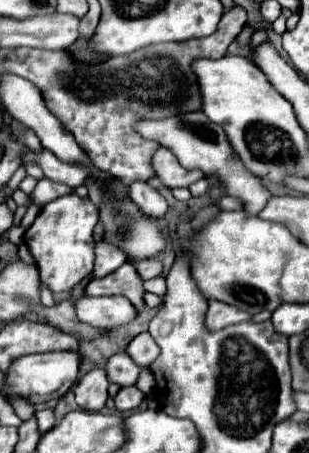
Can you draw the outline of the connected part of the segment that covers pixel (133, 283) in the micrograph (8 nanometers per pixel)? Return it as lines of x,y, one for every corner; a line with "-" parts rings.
125,262
121,268
103,278
91,276
85,286
85,296
115,296
115,294
129,298
131,302
135,302
135,306
139,306
139,310
143,310
145,294
143,280
139,278
139,274
135,274
131,262

